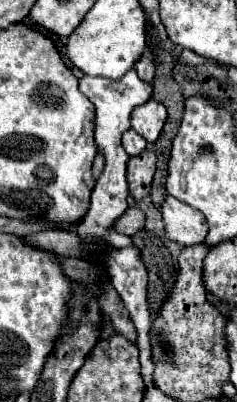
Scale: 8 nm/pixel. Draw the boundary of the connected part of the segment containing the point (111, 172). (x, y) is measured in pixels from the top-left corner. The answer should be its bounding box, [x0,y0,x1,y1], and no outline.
[78,69,152,261]

